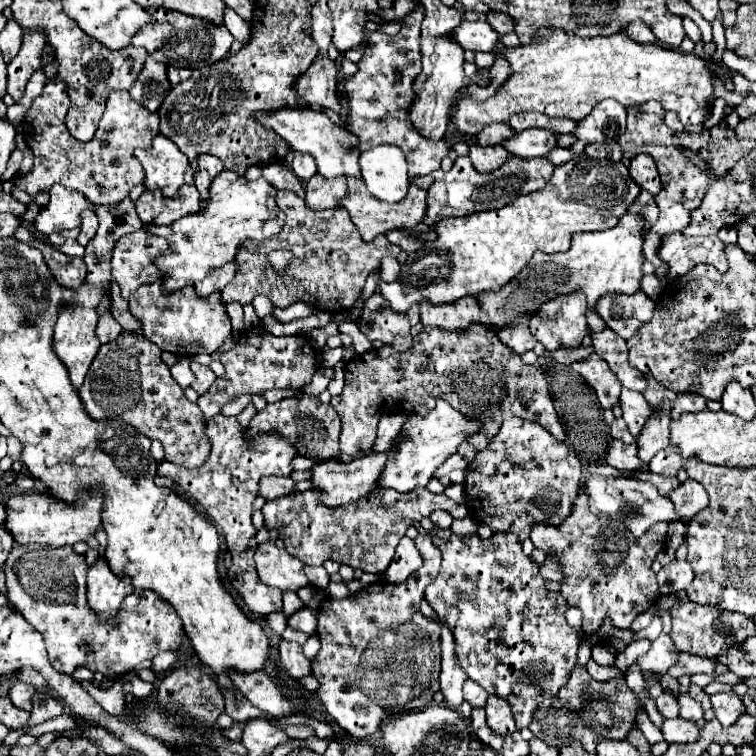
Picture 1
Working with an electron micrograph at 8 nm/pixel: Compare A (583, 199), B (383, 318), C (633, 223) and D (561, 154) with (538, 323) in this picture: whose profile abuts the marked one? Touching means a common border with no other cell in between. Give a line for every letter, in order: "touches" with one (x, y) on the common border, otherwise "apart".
A: apart
B: apart
C: touches (568, 293)
D: apart

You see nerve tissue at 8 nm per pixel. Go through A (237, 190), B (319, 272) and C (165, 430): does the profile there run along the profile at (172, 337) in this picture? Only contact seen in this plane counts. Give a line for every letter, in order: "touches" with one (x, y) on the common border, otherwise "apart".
A: touches (176, 289)
B: touches (221, 299)
C: touches (151, 341)

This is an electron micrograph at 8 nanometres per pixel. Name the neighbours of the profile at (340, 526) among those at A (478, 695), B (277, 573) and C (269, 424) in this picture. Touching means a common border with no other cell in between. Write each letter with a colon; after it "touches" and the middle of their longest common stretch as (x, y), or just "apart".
A: apart
B: touches (295, 557)
C: apart

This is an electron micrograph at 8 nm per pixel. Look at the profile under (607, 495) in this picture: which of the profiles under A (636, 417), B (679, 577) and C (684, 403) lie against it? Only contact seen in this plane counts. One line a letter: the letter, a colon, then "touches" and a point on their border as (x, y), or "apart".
A: apart
B: apart
C: apart

